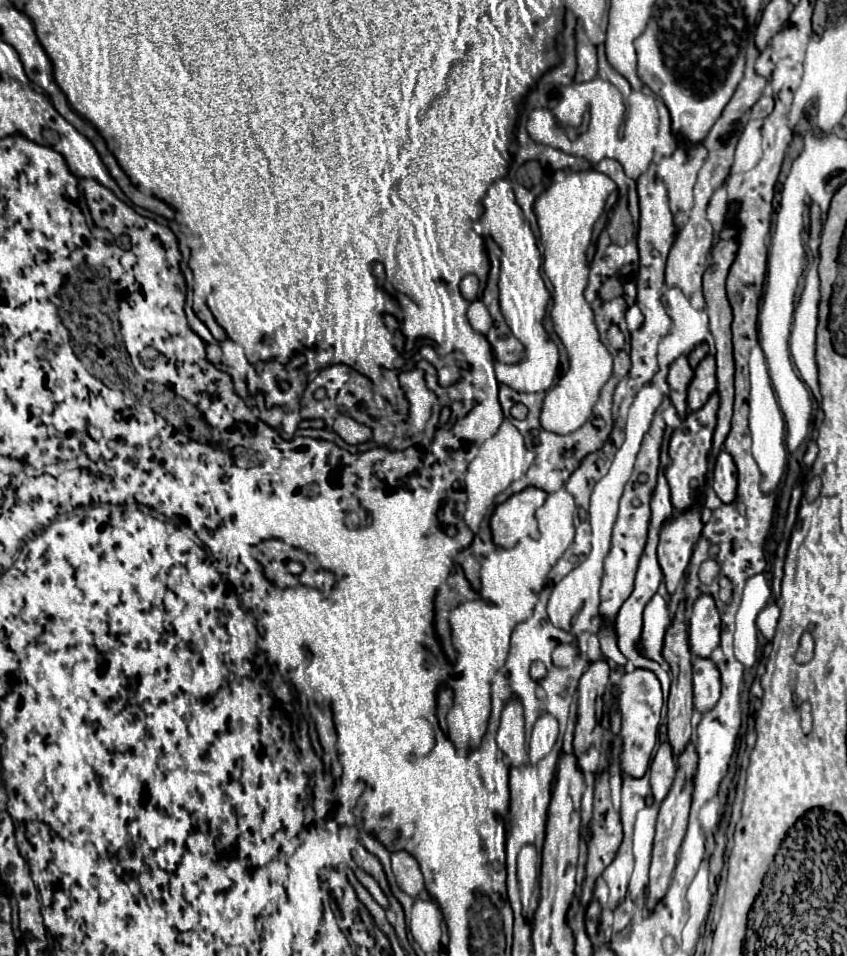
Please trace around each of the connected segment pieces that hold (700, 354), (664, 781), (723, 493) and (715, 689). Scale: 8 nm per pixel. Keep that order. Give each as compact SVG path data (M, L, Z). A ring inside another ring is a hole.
M699 344L699 346L689 354L689 364L691 364L691 368L695 368L695 366L697 366L709 352L711 352L709 344Z
M665 742L665 744L659 746L659 750L657 750L655 758L653 758L651 770L649 770L649 776L651 776L651 790L653 790L653 800L655 800L657 804L661 804L663 798L667 796L667 792L671 790L675 772L677 772L677 764L675 764L671 746Z
M721 450L721 454L717 456L715 462L715 470L713 470L713 490L717 494L717 498L723 504L729 504L735 500L737 496L737 476L735 476L735 464L733 458Z
M693 658L693 694L695 694L695 710L705 714L719 700L721 680L713 660Z

